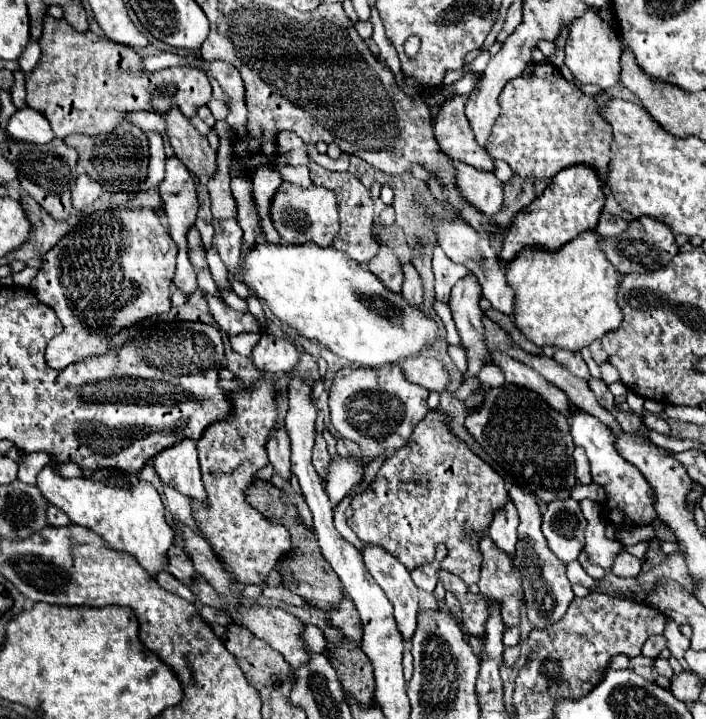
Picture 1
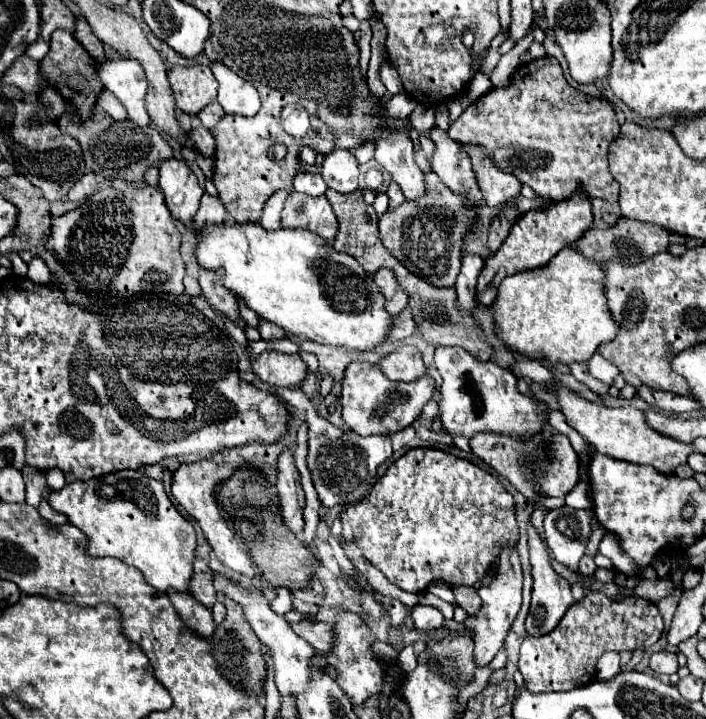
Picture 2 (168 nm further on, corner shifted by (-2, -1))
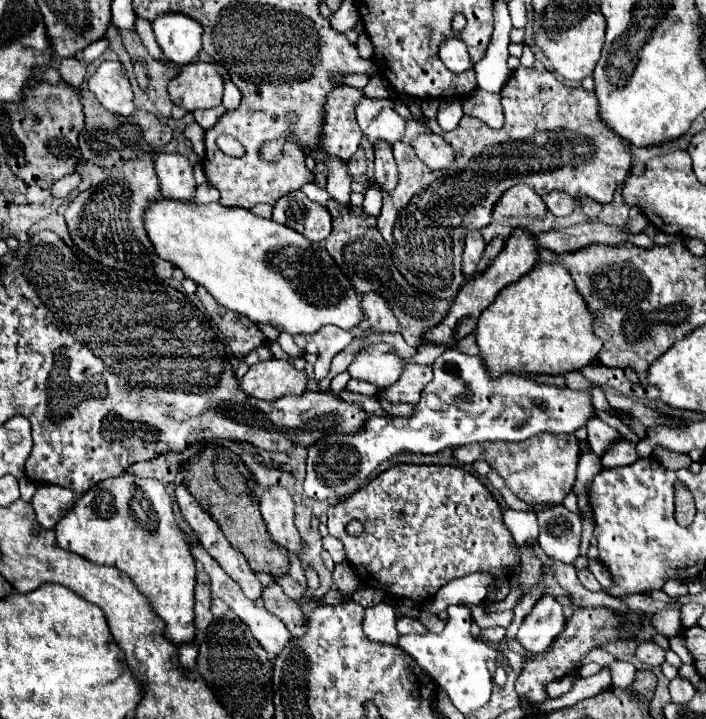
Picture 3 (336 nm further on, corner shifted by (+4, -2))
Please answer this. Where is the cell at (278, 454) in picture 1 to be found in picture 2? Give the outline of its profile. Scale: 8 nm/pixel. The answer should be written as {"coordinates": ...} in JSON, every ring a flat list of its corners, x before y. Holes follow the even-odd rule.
{"coordinates":[[284,450,278,456,278,476,276,476,276,488,280,496,280,508,282,508,282,518,290,526,294,534,302,532,304,520,302,520,302,510,304,510,304,490,300,486,300,472,294,466,294,452]]}

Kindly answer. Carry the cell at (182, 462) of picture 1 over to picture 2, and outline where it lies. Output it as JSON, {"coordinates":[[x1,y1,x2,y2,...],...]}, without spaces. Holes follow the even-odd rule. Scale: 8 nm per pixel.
{"coordinates":[[235,448,228,450,227,454,229,455,226,456,226,462,221,465,214,464,212,460,182,462,172,474,172,496,186,510,186,514,192,520,198,522,198,526,202,528,208,544,214,548,216,556,220,558,220,562,224,566,228,566,230,570,236,570,240,574,246,574,246,576,256,576,256,570,252,568,252,560,248,556,246,544,234,534,234,530,230,530,230,524,226,522,226,518,222,516,222,512,220,512,218,504,216,504,216,488,218,488,218,484,228,479,236,469,250,466,248,462,235,453]]}

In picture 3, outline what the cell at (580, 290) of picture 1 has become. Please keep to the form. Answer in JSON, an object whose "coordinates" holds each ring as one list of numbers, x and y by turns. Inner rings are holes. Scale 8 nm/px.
{"coordinates":[[532,267,524,277,516,283,504,287,496,301,480,315,478,325,474,329,476,345,480,349,484,369,496,379,504,373,516,375,566,375,570,371,578,371,596,359,602,343,592,335,592,315,584,307,584,299,576,295,576,287,572,277,564,267]]}

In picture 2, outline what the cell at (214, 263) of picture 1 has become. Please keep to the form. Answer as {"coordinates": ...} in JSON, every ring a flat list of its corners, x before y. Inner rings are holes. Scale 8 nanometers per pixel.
{"coordinates":[[236,298,236,302,238,302,238,308,240,308,240,316,242,316,250,326,256,328,256,326,258,326,258,314,256,314,254,310,250,310,242,298]]}

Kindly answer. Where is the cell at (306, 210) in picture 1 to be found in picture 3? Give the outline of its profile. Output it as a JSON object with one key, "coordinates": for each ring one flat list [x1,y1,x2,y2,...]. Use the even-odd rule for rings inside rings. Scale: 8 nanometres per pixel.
{"coordinates":[[294,191,292,195,284,195,284,199,278,199,272,219,316,243,324,241,332,231,328,209,310,201,302,191]]}

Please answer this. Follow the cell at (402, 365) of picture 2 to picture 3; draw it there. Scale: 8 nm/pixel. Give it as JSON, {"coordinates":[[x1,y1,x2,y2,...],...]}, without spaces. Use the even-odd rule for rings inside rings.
{"coordinates":[[370,343,356,353,356,359,350,363,348,373,352,379,370,381,380,389,386,389,396,383,394,375,398,379,402,367,402,359,388,343]]}

